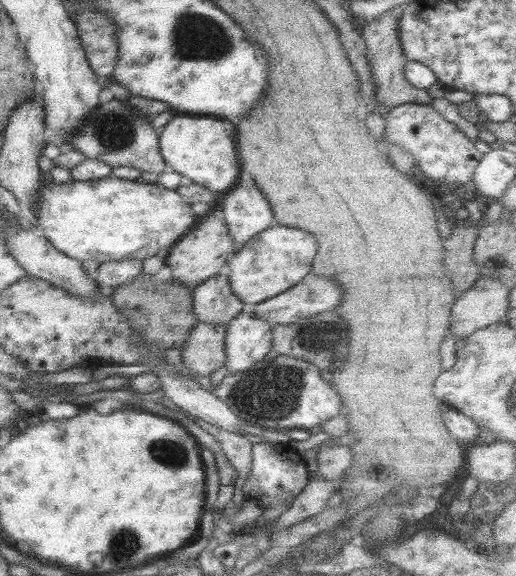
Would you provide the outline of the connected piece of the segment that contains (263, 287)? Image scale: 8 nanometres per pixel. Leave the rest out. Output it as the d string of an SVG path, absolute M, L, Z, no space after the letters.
M274 223L246 241L226 261L225 273L231 293L242 304L255 305L289 289L310 271L316 252L309 233Z

